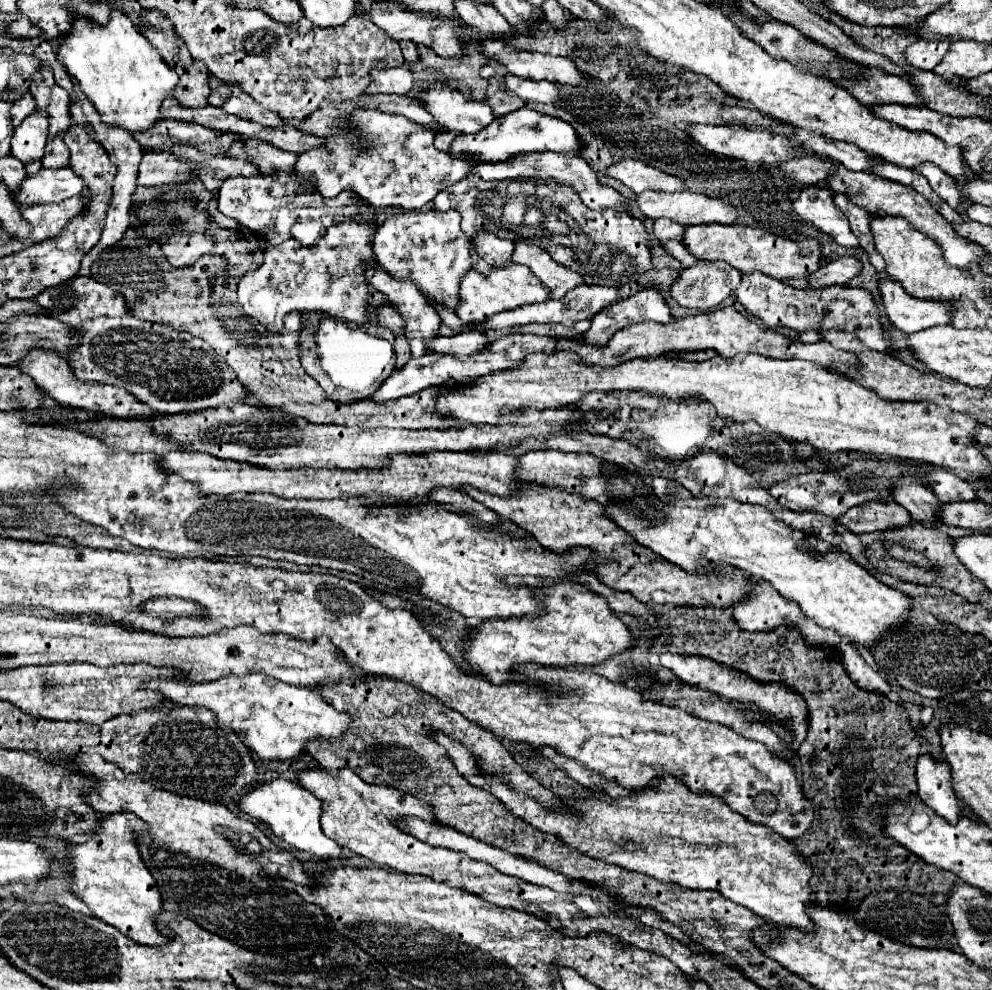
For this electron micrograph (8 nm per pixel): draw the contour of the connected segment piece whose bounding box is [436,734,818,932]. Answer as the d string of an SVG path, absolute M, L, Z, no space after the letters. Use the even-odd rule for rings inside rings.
M436 736L438 744L442 744L452 758L456 770L468 778L474 786L480 786L488 792L492 792L498 800L502 800L516 816L524 818L526 822L534 824L538 830L552 834L560 838L570 848L580 850L582 854L588 854L598 860L606 860L618 866L624 866L628 870L644 872L648 876L654 876L662 882L674 882L684 888L700 888L700 890L716 890L724 898L748 908L750 912L756 912L756 916L762 916L764 920L784 926L784 928L798 928L804 932L812 932L814 924L808 916L808 908L818 906L814 900L814 894L810 892L810 878L812 878L812 866L798 854L794 842L782 838L780 834L772 832L768 826L752 824L748 818L740 816L738 812L732 812L728 804L724 804L720 798L712 794L698 794L692 792L684 782L676 780L674 776L662 776L660 780L654 780L652 788L646 790L634 790L628 798L622 800L608 800L606 796L590 796L582 804L574 808L576 814L582 816L582 824L578 826L572 820L566 820L564 816L558 816L552 810L544 810L542 806L534 808L530 806L530 800L522 794L516 794L508 786L504 786L496 778L482 778L476 772L476 760L474 756L458 742L448 740L446 736Z

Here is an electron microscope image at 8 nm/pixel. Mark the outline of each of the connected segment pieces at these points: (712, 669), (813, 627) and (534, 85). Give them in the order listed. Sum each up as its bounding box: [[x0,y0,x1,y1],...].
[[660,654,808,744],[732,580,840,646],[504,74,562,104]]

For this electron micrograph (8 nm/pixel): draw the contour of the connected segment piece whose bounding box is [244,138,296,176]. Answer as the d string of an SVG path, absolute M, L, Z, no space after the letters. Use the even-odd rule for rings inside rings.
M250 138L244 140L248 144L248 154L252 156L252 164L258 166L260 172L268 176L276 176L276 172L288 172L290 176L296 176L296 172L292 172L296 164L296 154L274 150L272 146L268 146L268 142L250 140Z

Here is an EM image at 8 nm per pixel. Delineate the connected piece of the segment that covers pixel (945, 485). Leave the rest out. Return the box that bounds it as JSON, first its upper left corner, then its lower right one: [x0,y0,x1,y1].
[928,468,976,502]

